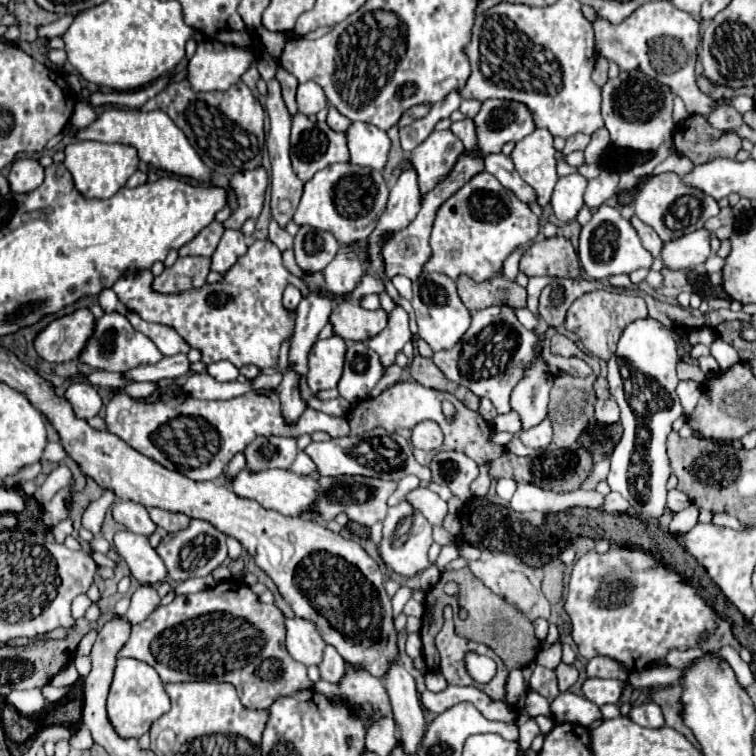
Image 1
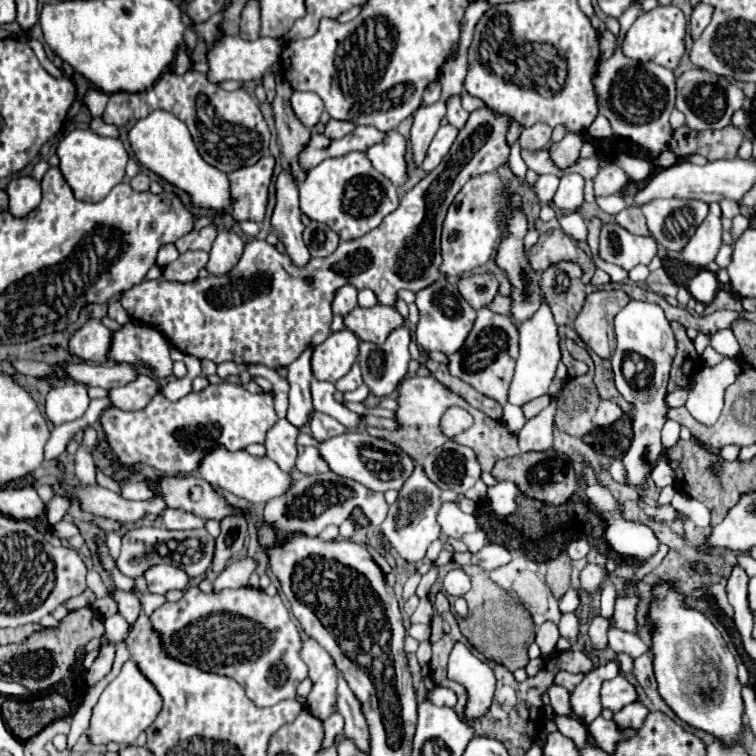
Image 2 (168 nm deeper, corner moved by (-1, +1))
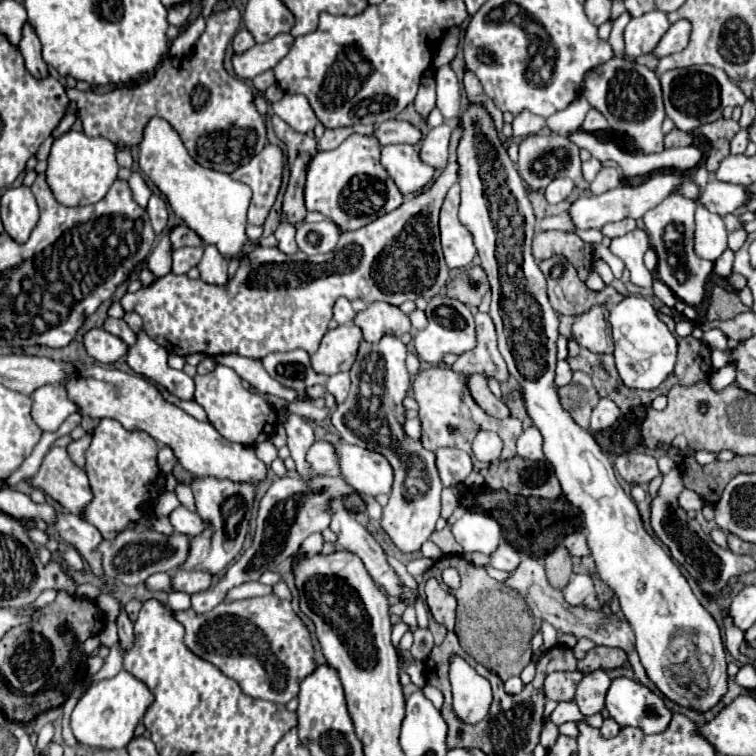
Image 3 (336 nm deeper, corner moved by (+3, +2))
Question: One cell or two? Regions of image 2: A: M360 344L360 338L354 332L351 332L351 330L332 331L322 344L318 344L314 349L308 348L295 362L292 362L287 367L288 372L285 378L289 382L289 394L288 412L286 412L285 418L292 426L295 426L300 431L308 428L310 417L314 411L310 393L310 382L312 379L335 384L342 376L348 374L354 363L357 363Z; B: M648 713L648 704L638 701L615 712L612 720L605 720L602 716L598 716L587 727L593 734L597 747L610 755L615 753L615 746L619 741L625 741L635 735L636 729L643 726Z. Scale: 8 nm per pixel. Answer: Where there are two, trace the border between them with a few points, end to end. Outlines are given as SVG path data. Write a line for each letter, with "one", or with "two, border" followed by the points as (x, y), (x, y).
A: two, border (312, 349), (310, 351), (310, 368), (313, 378)
B: two, border (612, 719), (620, 729), (635, 729)

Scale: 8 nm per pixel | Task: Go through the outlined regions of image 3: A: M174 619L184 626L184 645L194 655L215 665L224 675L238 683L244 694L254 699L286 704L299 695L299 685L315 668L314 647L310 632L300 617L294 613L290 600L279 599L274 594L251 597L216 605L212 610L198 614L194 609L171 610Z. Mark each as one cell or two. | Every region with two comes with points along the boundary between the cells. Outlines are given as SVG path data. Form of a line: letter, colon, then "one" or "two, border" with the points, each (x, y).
A: one

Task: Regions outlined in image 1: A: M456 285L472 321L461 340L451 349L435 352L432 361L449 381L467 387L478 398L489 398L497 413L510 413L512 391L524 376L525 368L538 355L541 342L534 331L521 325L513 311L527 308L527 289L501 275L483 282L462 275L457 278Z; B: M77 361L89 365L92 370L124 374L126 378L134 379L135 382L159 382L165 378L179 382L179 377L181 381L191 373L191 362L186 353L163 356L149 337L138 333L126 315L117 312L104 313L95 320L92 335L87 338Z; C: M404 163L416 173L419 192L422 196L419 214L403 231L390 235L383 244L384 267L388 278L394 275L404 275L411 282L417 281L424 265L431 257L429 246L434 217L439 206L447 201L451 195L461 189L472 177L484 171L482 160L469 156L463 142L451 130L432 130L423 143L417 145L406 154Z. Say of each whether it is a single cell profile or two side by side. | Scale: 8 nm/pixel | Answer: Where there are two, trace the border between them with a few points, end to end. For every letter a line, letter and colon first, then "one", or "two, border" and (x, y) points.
A: two, border (512, 310), (506, 305), (493, 305), (470, 312)
B: two, border (164, 356), (153, 364), (132, 367), (123, 373)
C: two, border (465, 151), (458, 158), (446, 177), (422, 196)

